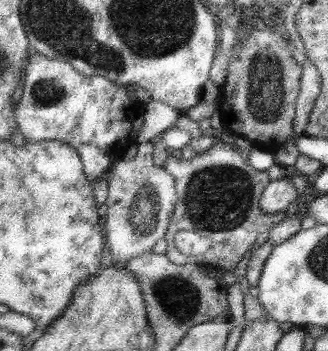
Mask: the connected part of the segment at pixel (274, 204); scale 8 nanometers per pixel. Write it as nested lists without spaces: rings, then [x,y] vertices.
[[[287,176],[269,181],[258,199],[258,208],[264,214],[283,213],[298,199],[298,193]]]

